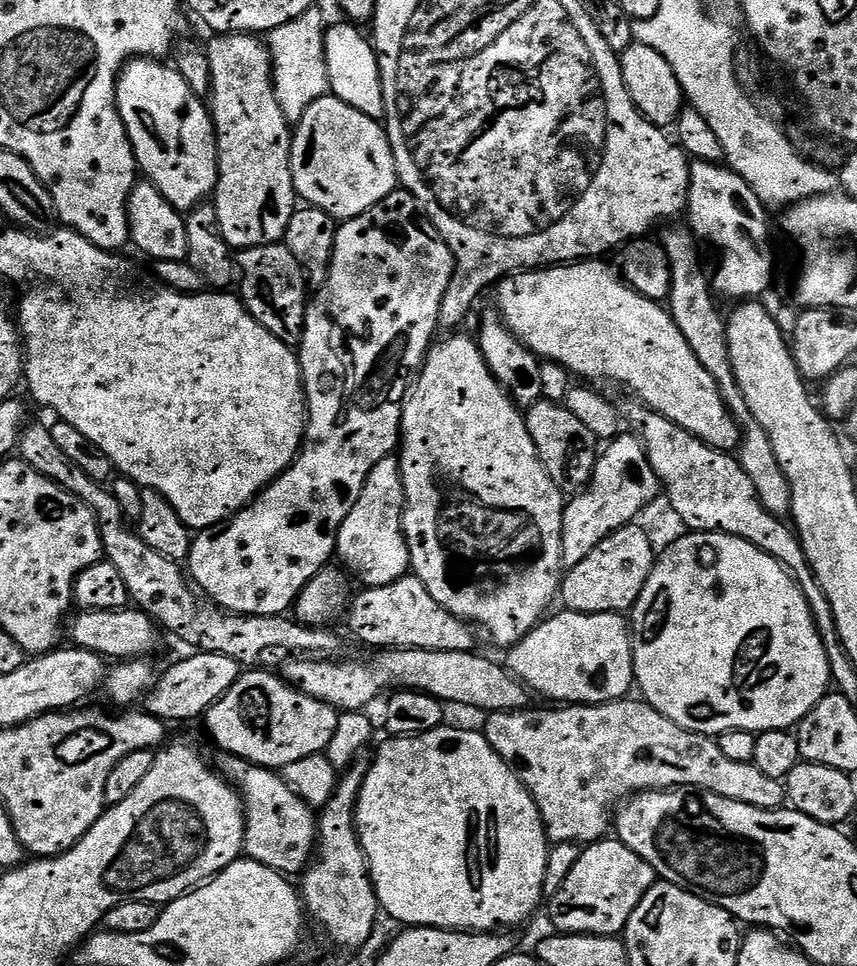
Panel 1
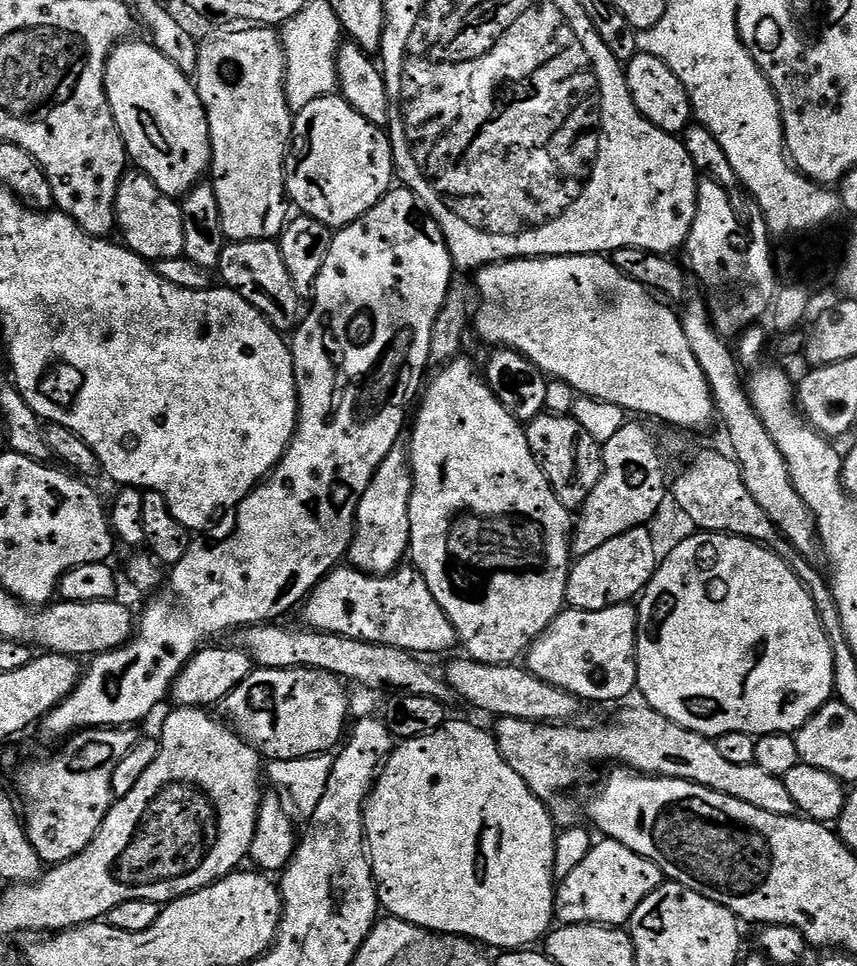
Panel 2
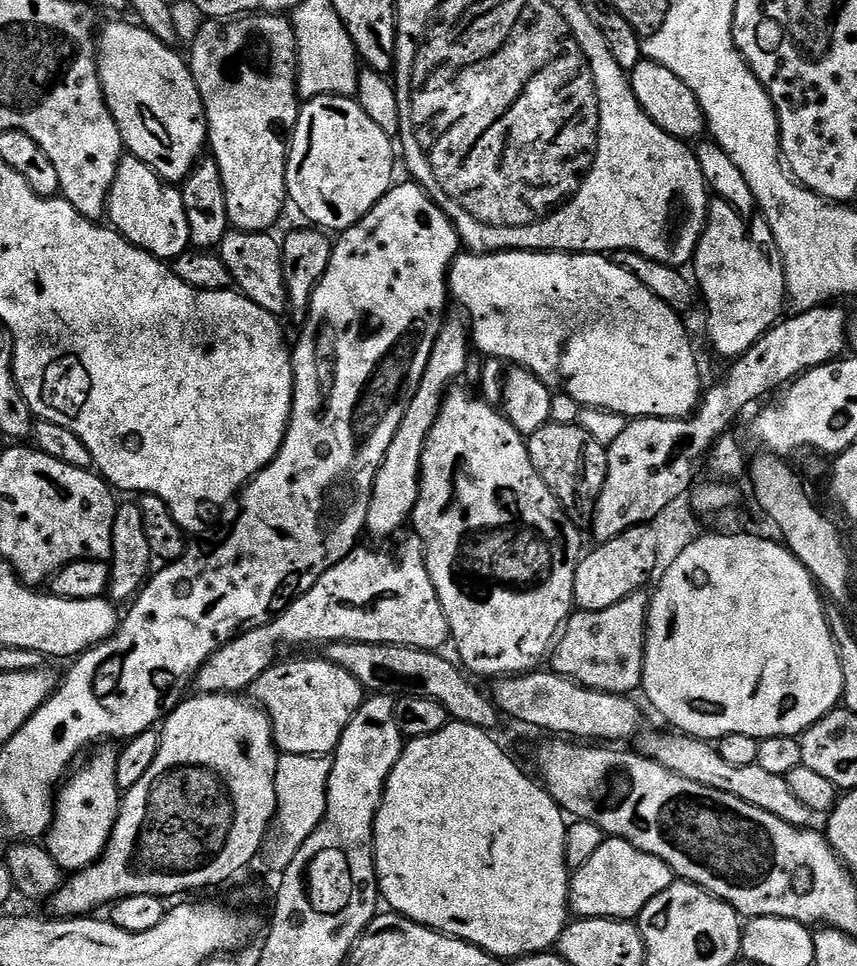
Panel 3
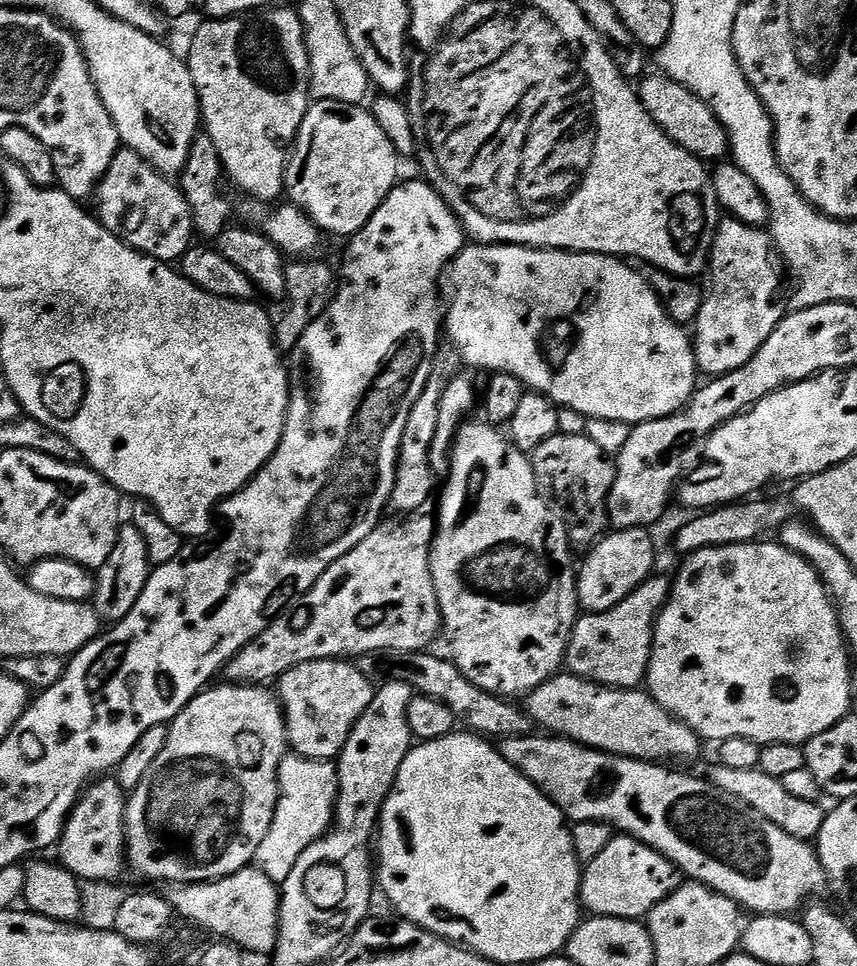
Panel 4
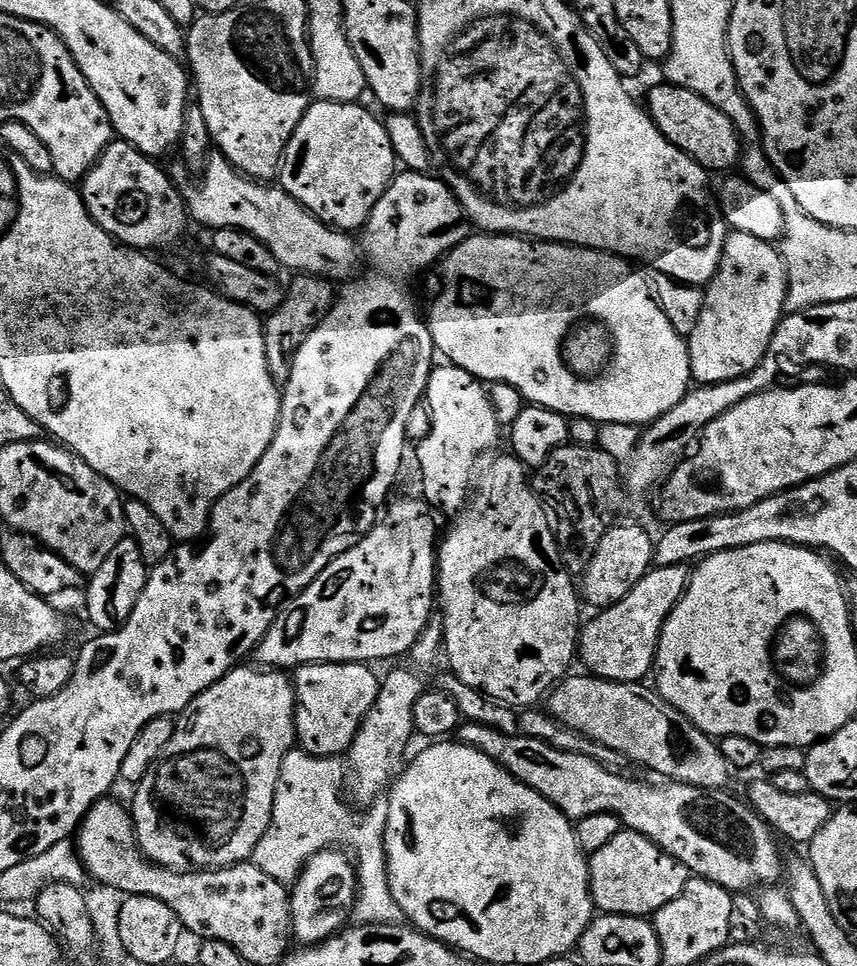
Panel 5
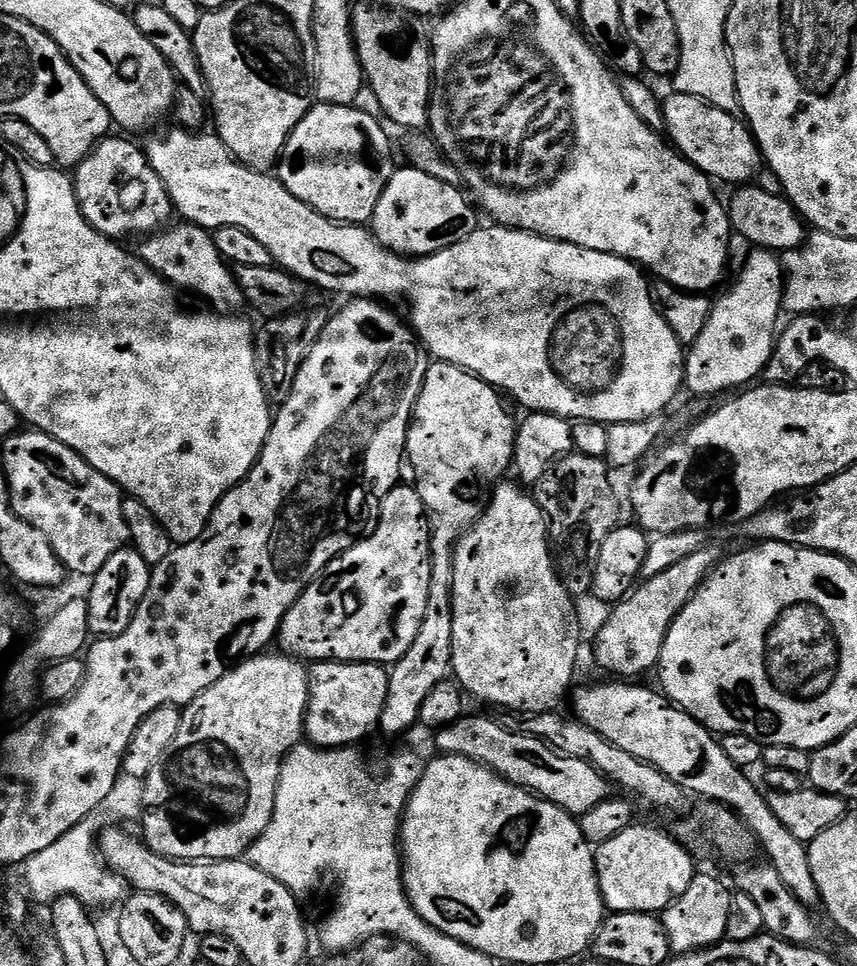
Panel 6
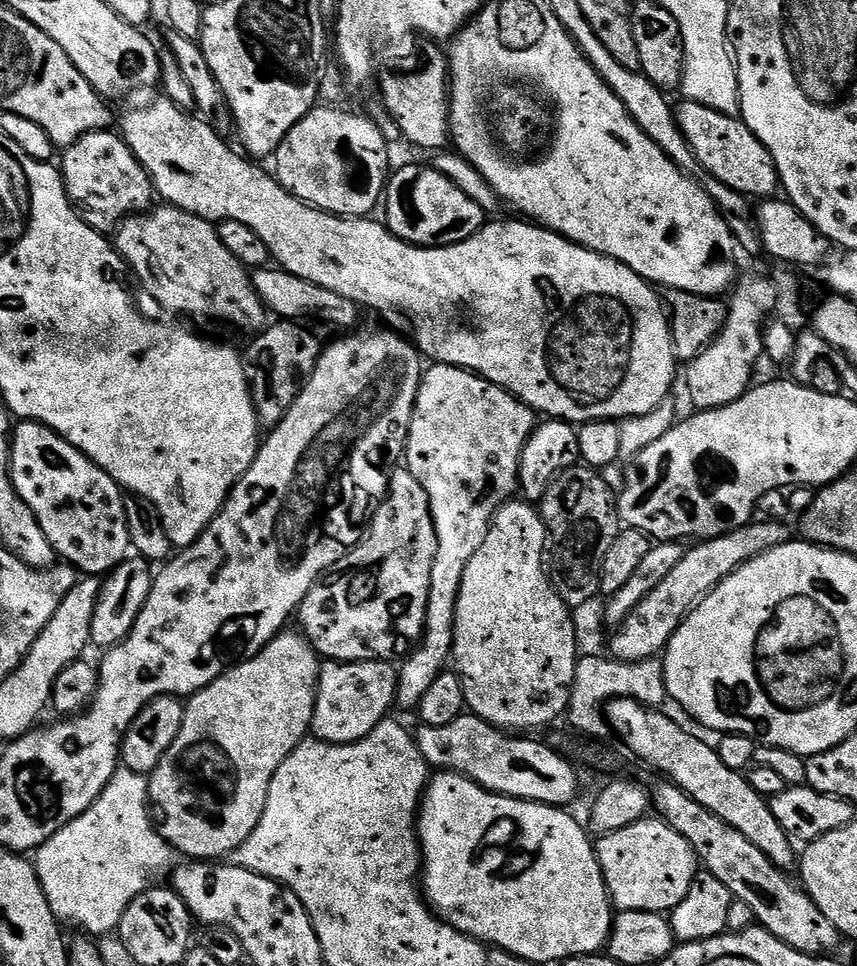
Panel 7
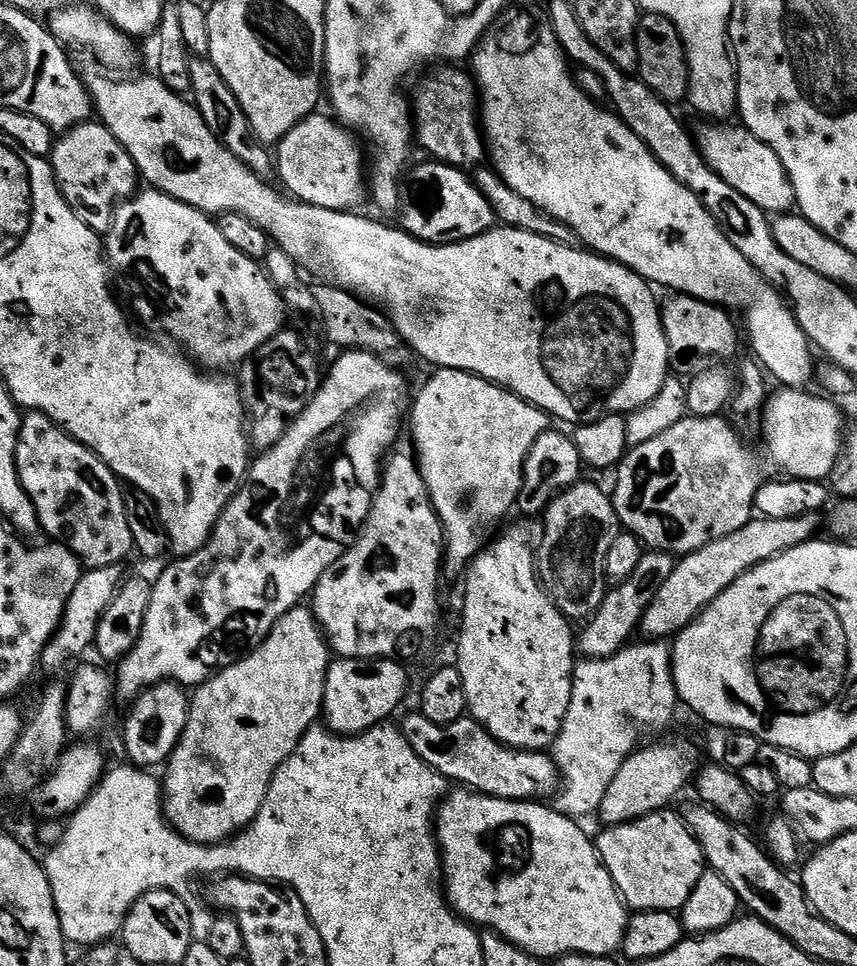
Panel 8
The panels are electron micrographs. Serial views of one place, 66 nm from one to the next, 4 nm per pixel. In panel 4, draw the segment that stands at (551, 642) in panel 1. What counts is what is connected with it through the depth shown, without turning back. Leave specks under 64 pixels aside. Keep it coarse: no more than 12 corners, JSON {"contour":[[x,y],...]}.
{"contour":[[653,574],[618,606],[581,615],[566,668],[639,689],[672,580]]}

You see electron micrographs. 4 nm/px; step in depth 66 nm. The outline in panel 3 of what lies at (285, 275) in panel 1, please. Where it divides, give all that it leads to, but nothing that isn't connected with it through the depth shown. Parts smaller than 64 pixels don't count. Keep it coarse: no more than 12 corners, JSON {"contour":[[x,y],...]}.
{"contour":[[229,230],[218,255],[233,285],[277,318],[289,311],[282,244]]}

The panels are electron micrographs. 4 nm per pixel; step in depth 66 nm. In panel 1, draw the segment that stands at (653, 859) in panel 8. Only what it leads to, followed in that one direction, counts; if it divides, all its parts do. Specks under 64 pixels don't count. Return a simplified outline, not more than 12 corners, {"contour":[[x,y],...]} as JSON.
{"contour":[[618,838],[589,844],[547,901],[557,933],[620,936],[658,883]]}

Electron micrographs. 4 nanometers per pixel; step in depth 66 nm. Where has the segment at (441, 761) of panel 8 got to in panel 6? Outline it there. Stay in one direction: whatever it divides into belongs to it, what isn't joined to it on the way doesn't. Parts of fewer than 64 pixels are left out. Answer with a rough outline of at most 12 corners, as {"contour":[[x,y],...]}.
{"contour":[[488,716],[435,733],[577,818],[609,799],[602,773]]}

